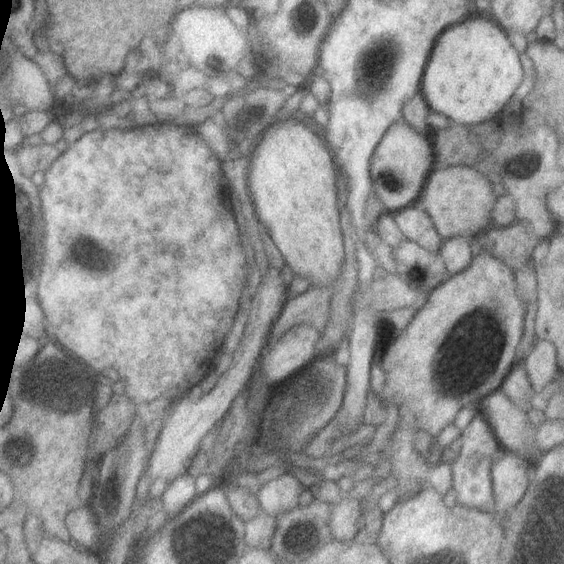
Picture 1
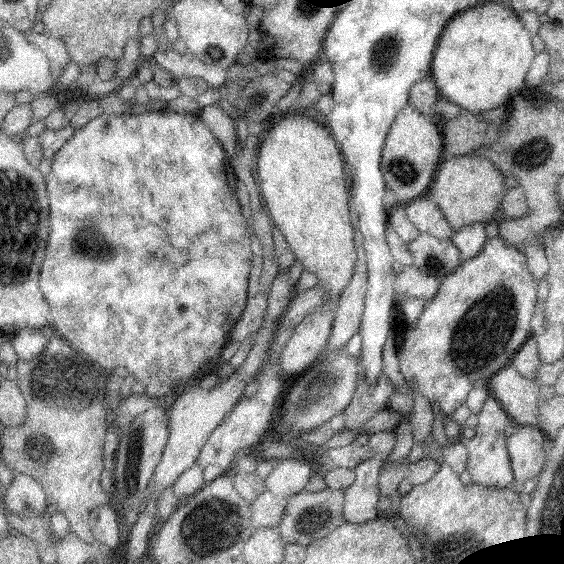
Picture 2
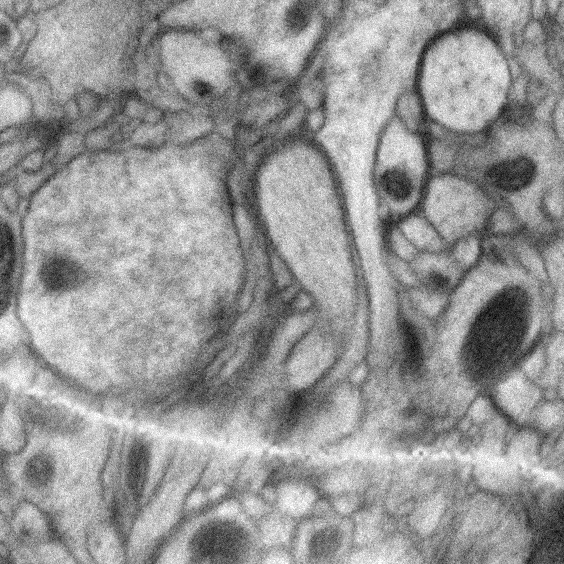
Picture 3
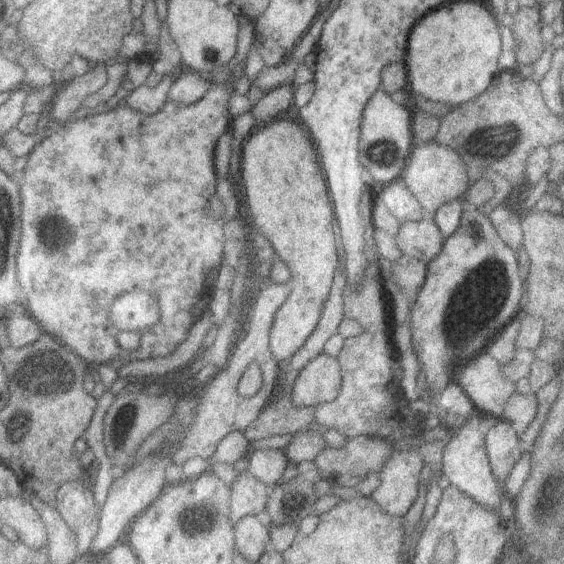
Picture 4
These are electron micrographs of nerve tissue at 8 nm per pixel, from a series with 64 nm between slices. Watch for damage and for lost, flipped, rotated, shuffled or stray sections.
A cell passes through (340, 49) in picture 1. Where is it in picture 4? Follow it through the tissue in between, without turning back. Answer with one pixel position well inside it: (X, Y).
(369, 27)

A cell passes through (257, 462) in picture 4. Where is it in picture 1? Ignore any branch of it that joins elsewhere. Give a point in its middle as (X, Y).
(280, 496)

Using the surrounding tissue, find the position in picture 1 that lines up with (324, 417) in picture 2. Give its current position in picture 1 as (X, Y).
(311, 427)

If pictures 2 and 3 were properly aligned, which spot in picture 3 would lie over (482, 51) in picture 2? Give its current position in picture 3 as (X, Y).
(462, 74)

